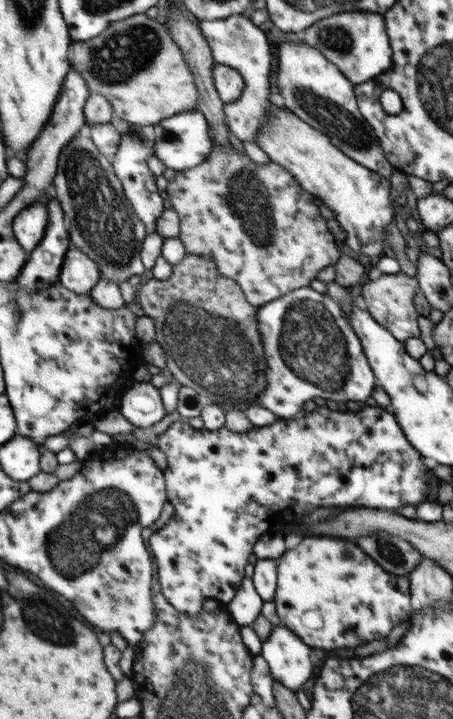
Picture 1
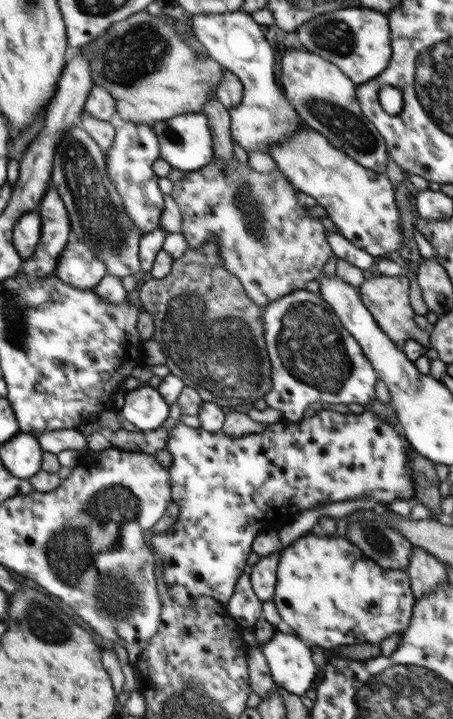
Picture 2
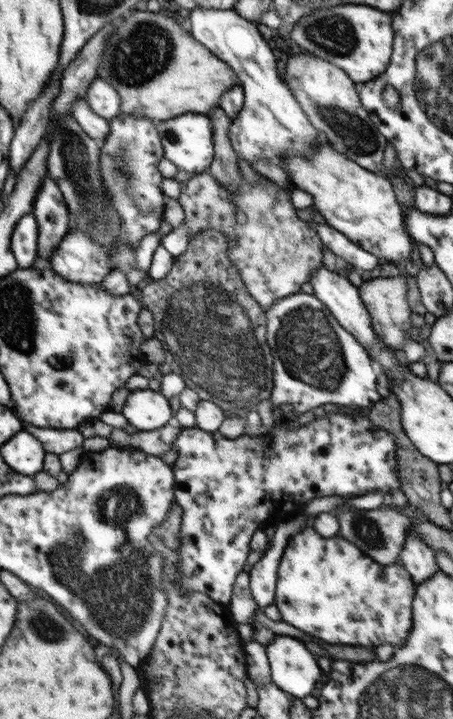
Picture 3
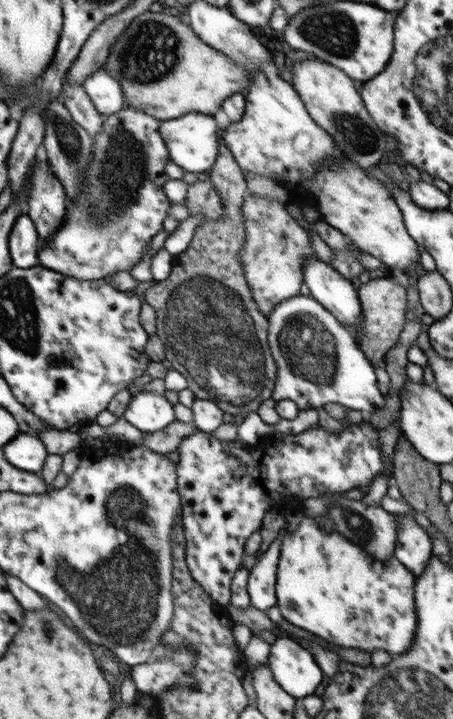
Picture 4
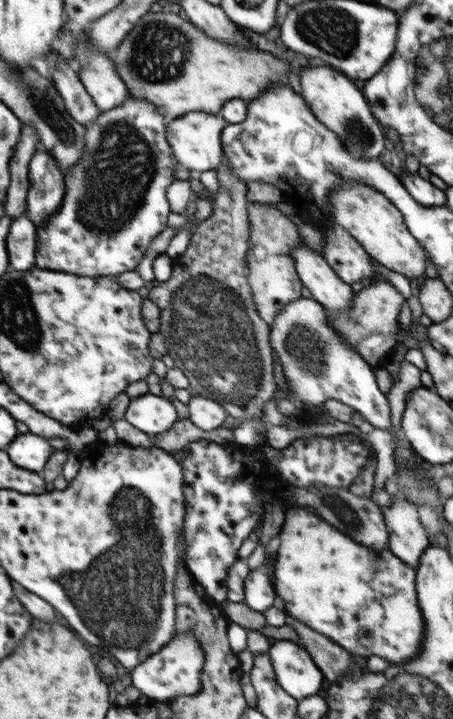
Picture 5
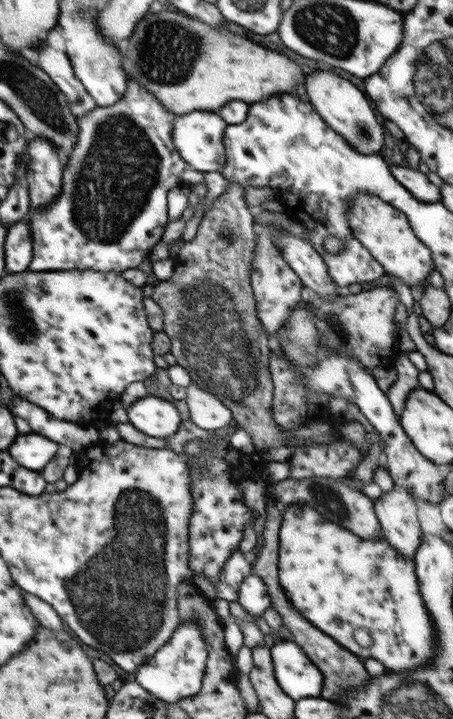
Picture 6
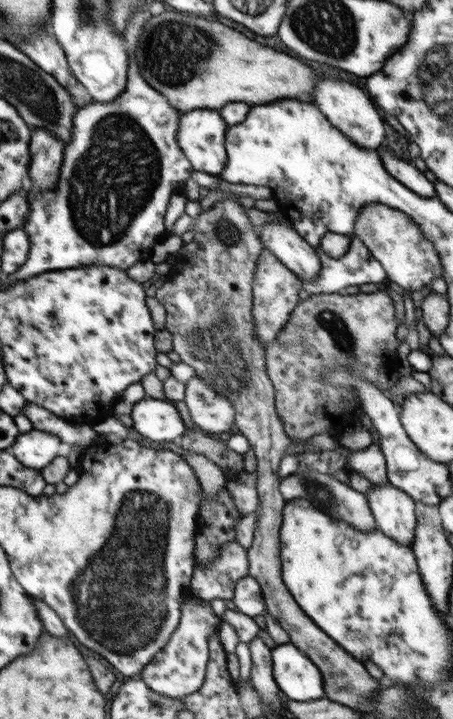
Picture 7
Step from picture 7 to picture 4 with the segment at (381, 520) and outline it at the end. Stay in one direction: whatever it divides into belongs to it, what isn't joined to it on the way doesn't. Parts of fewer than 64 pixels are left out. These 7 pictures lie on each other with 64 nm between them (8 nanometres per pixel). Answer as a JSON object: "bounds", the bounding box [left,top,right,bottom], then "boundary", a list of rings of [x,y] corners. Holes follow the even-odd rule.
{"bounds":[394,513,432,577],"boundary":[[[394,513],[398,522],[398,539],[394,547],[394,557],[398,559],[414,577],[422,575],[432,557],[432,542],[426,530],[422,529],[412,513]]]}

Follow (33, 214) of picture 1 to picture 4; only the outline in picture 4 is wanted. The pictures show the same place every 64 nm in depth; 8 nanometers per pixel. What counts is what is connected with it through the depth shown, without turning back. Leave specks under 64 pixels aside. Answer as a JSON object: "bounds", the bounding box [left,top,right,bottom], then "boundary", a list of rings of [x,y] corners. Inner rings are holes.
{"bounds":[9,214,40,269],"boundary":[[[27,214],[20,216],[9,236],[9,252],[14,267],[29,269],[38,265],[39,248],[40,239],[35,225]]]}

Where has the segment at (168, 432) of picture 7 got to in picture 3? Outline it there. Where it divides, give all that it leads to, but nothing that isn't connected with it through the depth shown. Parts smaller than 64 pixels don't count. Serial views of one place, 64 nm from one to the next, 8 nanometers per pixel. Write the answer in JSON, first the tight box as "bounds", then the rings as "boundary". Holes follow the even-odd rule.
{"bounds":[121,388,174,431],"boundary":[[[150,388],[131,391],[121,414],[137,431],[156,430],[174,422],[168,398]]]}

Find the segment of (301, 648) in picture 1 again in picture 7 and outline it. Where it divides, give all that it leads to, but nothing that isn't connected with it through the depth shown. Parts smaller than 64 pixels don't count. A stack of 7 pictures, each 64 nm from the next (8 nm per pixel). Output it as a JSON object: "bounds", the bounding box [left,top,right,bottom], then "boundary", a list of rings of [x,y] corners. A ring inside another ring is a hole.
{"bounds":[271,642,325,702],"boundary":[[[288,642],[271,649],[273,678],[287,698],[298,702],[325,697],[322,674],[304,653]]]}

